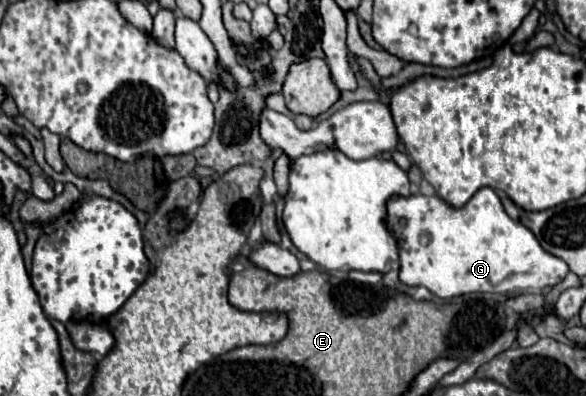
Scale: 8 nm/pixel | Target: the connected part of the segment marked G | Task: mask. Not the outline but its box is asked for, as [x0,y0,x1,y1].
[387,188,569,300]

